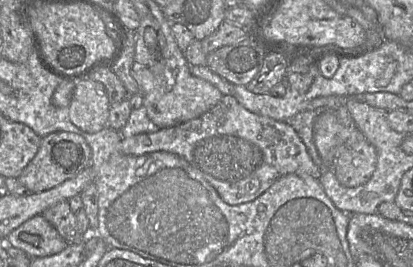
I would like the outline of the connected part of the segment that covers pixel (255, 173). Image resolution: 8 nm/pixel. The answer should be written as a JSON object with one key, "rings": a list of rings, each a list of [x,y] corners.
{"rings":[[[223,95],[212,109],[196,119],[155,133],[122,139],[119,151],[128,156],[160,151],[178,155],[197,169],[221,199],[231,206],[254,201],[282,176],[307,174],[319,179],[322,175],[322,170],[314,164],[290,125],[256,115],[229,95]]]}

